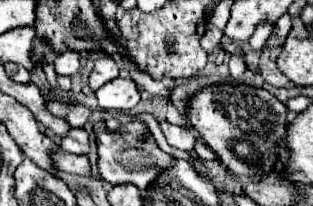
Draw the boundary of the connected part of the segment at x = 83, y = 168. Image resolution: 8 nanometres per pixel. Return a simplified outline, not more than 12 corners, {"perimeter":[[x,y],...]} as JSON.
{"perimeter":[[62,149],[54,155],[60,171],[98,179],[92,175],[88,157]]}

